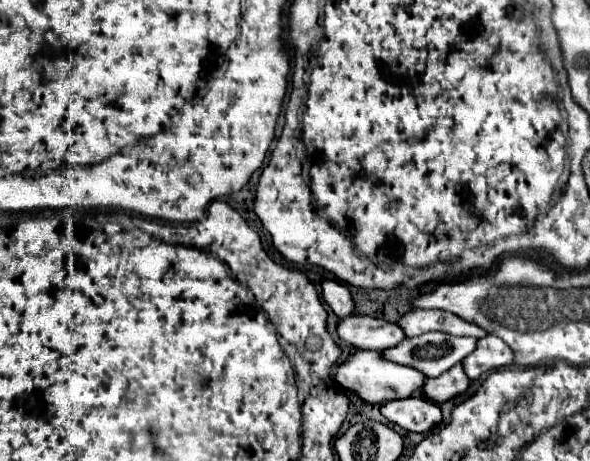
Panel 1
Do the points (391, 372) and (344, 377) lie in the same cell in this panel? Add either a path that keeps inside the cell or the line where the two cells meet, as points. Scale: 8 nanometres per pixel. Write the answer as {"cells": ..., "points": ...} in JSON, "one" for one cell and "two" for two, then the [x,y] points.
{"cells":"one","points":[[368,376]]}

